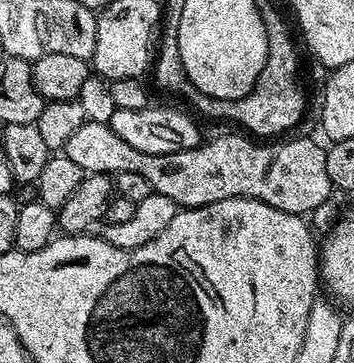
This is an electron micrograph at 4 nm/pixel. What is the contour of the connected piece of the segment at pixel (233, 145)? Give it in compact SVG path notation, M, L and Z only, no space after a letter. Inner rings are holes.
M87 121L84 125L80 125L80 129L76 129L76 133L68 141L64 153L74 164L80 165L80 169L87 175L113 177L120 173L137 173L140 177L144 177L144 181L148 181L153 194L172 197L172 201L182 209L203 207L212 205L216 201L228 201L229 199L255 199L264 201L264 205L272 205L272 209L284 209L284 213L306 217L320 205L331 202L332 184L328 177L326 147L323 144L313 143L310 139L290 138L285 141L255 141L245 134L237 134L218 135L215 139L207 138L197 147L180 149L176 153L149 155L140 149L132 149L132 145L128 145L128 141L124 141L124 137L119 137L110 128L109 123Z

